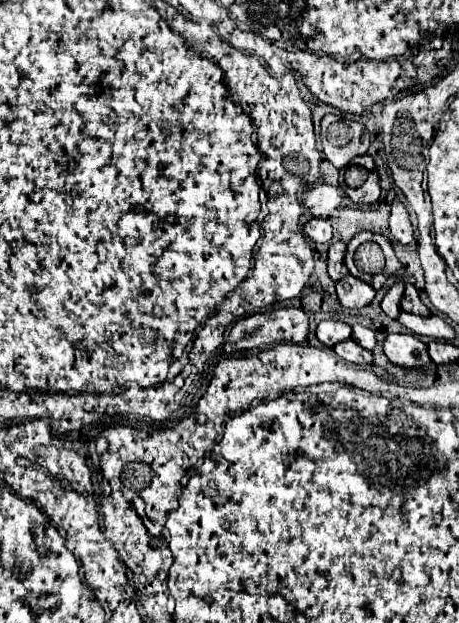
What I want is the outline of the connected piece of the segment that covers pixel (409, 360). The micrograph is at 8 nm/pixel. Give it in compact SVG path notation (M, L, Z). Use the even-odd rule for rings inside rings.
M387 335L383 351L389 357L389 361L399 367L419 367L431 361L427 357L427 345L415 335ZM413 351L421 351L421 359L415 359Z

